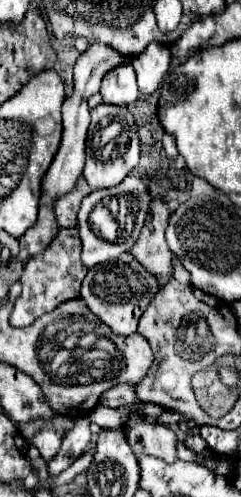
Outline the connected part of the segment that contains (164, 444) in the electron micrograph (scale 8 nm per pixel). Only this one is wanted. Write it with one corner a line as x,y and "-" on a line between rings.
131,412
125,428
127,428
127,442
133,448
133,452
157,456
165,462
177,460
175,454
177,434
169,426
151,424
143,420
143,416
139,416
137,412

